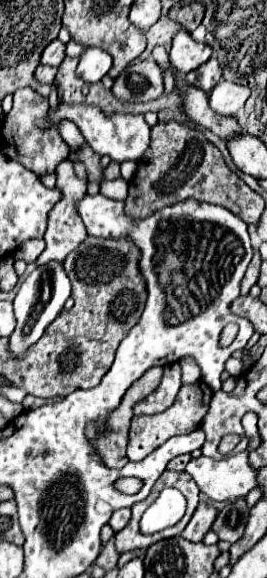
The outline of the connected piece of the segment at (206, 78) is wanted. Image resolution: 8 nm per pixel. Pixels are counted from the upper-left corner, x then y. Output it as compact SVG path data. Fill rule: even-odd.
M215 56L209 58L205 64L201 64L197 70L187 74L187 84L201 88L205 92L211 92L219 80L221 80L221 68Z

